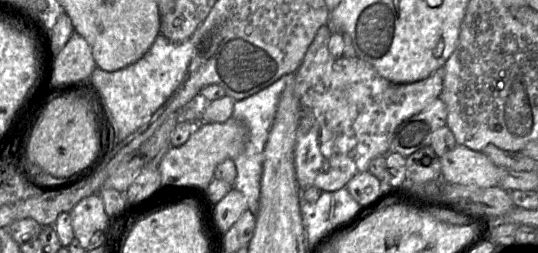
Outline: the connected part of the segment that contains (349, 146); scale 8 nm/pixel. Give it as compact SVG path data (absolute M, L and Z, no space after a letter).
M327 25L319 28L300 66L294 73L295 91L300 103L294 164L301 190L317 187L322 192L333 192L346 187L354 176L368 171L369 164L374 158L389 153L396 128L404 120L418 114L439 98L443 89L443 67L442 70L437 70L426 79L397 84L381 77L369 63L357 56L334 58L328 51L331 33Z

